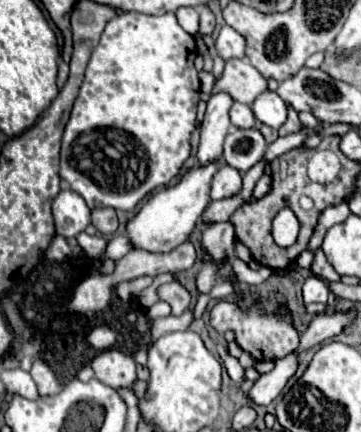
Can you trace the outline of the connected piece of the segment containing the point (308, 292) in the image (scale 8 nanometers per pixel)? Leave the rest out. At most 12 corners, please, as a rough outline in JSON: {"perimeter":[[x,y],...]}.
{"perimeter":[[318,276],[302,286],[304,302],[326,302],[330,290]]}

